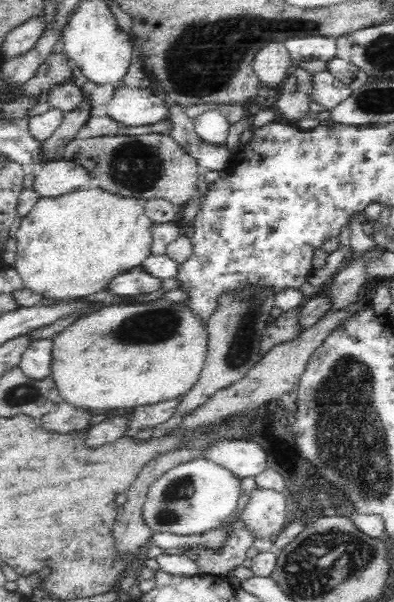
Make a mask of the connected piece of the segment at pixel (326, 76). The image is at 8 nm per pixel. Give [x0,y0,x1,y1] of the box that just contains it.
[307,70,353,112]

